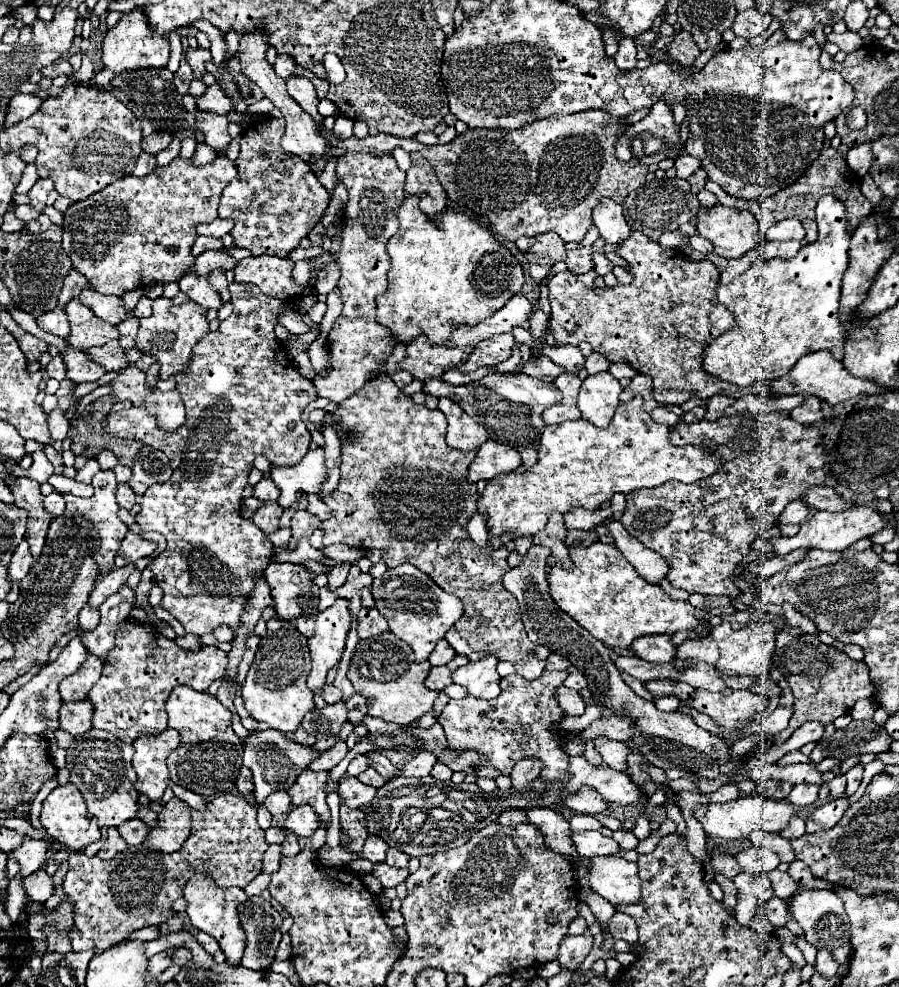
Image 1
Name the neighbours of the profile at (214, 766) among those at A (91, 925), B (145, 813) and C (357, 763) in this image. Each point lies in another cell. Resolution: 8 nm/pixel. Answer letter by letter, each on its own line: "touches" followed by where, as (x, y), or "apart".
A: touches (218, 794)
B: apart
C: apart

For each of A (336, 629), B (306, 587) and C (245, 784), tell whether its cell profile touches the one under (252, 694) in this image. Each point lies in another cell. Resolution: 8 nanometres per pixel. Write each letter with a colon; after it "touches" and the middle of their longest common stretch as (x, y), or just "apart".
A: touches (310, 668)
B: touches (284, 619)
C: apart

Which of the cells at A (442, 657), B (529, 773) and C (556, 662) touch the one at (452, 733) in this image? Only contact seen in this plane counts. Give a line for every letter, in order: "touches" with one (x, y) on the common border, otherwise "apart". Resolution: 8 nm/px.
A: apart
B: touches (528, 758)
C: touches (556, 670)

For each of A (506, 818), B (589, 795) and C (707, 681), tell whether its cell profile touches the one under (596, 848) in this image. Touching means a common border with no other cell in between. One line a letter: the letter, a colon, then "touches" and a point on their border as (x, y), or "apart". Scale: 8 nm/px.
A: apart
B: apart
C: apart

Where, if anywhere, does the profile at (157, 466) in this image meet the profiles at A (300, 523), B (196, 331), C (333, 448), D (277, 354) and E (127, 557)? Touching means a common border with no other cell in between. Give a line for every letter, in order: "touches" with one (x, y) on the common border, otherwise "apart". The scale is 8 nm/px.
A: apart
B: apart
C: apart
D: touches (169, 464)
E: apart

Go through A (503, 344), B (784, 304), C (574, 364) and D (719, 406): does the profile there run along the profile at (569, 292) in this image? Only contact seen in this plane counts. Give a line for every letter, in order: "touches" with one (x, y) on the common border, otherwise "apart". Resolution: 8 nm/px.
A: apart
B: touches (717, 337)
C: touches (568, 344)
D: touches (722, 395)

